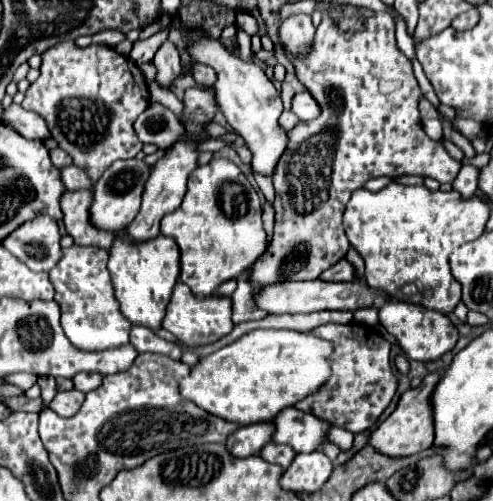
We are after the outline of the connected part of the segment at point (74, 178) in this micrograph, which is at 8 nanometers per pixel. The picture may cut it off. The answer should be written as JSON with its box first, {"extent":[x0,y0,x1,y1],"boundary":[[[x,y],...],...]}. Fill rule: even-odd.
{"extent":[60,164,92,190],"boundary":[[[70,164],[68,168],[60,170],[60,180],[64,182],[66,190],[80,190],[80,188],[92,188],[92,180],[86,176],[84,170]]]}

